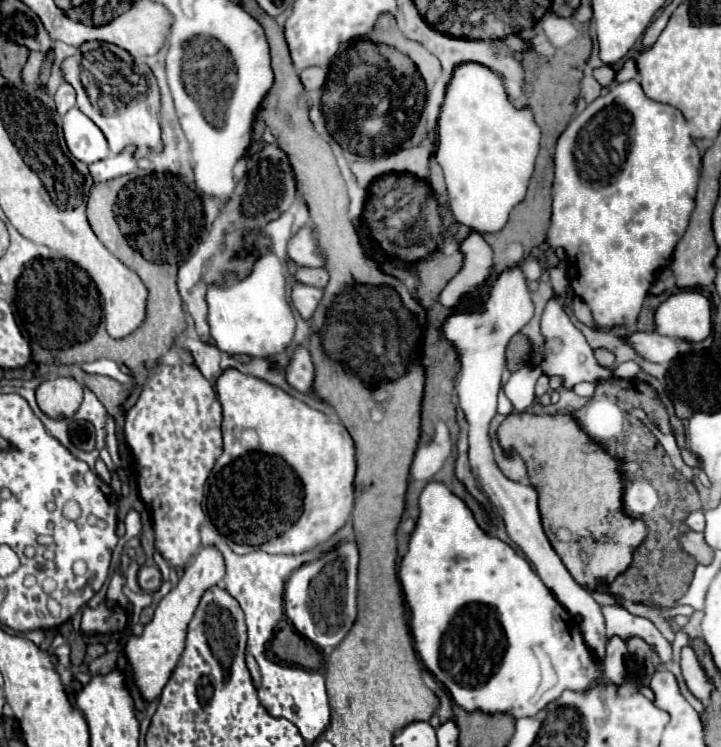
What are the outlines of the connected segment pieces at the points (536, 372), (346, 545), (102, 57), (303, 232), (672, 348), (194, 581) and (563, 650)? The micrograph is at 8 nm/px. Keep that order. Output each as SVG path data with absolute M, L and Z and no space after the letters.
M533 364L521 366L509 376L503 390L505 396L513 402L517 412L525 412L535 402L535 382L541 376L541 368Z
M339 542L321 558L297 568L285 586L285 616L315 648L335 648L357 620L357 542Z
M85 42L77 52L61 62L61 76L77 92L77 108L87 114L105 134L111 152L121 152L127 144L135 144L135 158L149 150L161 150L159 126L159 86L151 68L109 42Z
M311 226L301 228L287 244L287 254L297 266L323 268L323 258L319 256L319 248L315 248L315 238L311 236Z
M631 332L629 342L641 356L657 364L669 364L679 354L679 344L657 332Z
M207 544L199 550L199 554L191 560L191 564L187 566L187 570L181 574L179 582L175 584L175 588L161 598L161 602L155 608L155 614L151 618L151 622L147 626L143 626L141 634L133 634L129 636L129 640L125 642L121 654L125 656L129 668L131 668L131 676L135 686L139 688L141 698L149 704L155 698L159 698L163 686L167 684L181 652L183 652L183 640L187 634L187 624L191 622L191 616L201 600L201 594L219 584L219 580L225 576L225 560L223 554L217 550L215 544Z
M429 482L425 486L425 490L421 492L419 498L419 518L415 524L415 530L411 532L411 540L409 540L409 550L405 554L405 558L401 560L398 576L403 586L403 594L405 600L409 604L411 610L411 634L413 634L413 646L415 652L419 654L421 662L425 664L425 668L435 674L435 678L439 682L443 682L443 686L451 692L451 698L465 710L483 710L487 714L495 714L495 712L507 712L513 714L515 718L523 718L526 716L535 716L539 710L543 710L549 702L557 700L563 690L573 690L573 692L583 692L589 688L589 684L601 676L601 668L593 656L593 652L587 648L587 644L583 642L583 636L575 624L575 620L571 618L571 614L555 600L555 596L549 592L549 588L541 582L541 578L535 574L535 570L531 568L531 564L519 556L511 546L507 546L505 542L501 542L499 538L489 536L487 532L483 532L471 510L465 506L465 502L461 498L457 498L445 484L441 482Z

